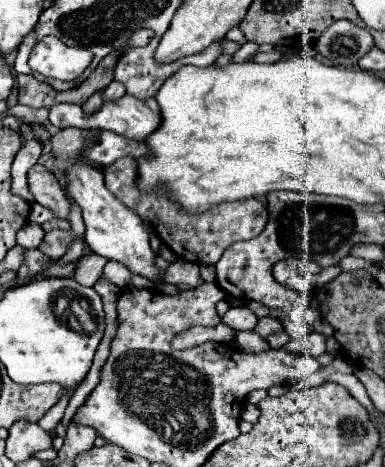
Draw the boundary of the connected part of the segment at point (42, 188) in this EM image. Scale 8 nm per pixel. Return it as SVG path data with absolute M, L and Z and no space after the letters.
M36 164L28 172L28 186L38 204L48 208L56 218L68 218L72 202L68 200L66 190L58 182L58 178L48 168Z

